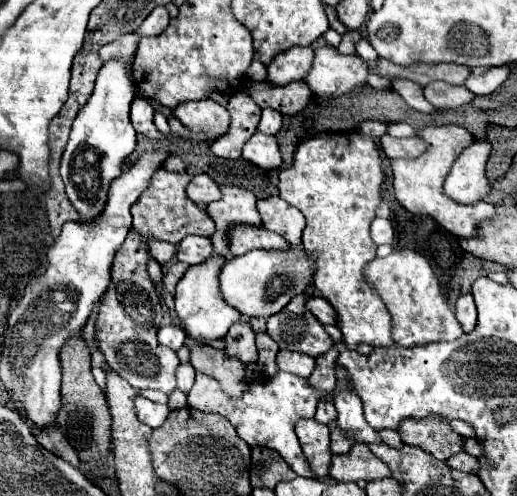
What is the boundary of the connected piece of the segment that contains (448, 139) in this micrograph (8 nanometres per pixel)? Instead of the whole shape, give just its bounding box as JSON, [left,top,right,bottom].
[391,124,497,238]

